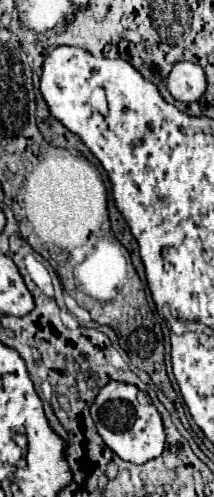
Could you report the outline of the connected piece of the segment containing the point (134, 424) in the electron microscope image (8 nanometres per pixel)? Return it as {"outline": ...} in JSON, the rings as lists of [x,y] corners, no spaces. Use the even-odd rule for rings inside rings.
{"outline":[[[111,380],[105,384],[95,402],[91,404],[91,418],[97,426],[99,436],[103,442],[123,460],[133,462],[133,464],[145,464],[151,458],[161,456],[163,446],[165,446],[165,430],[161,416],[157,408],[151,404],[151,400],[141,402],[139,400],[139,388],[133,384],[123,384]]]}

